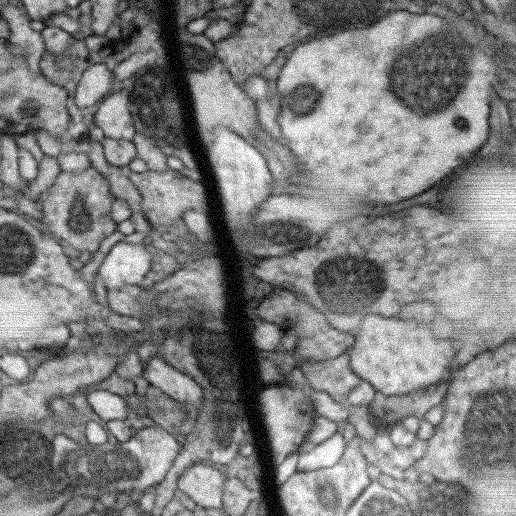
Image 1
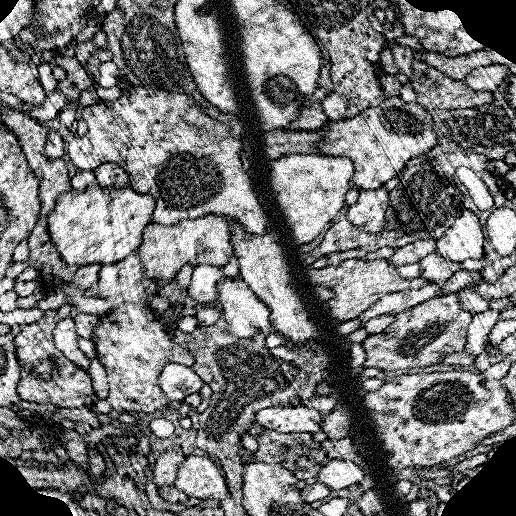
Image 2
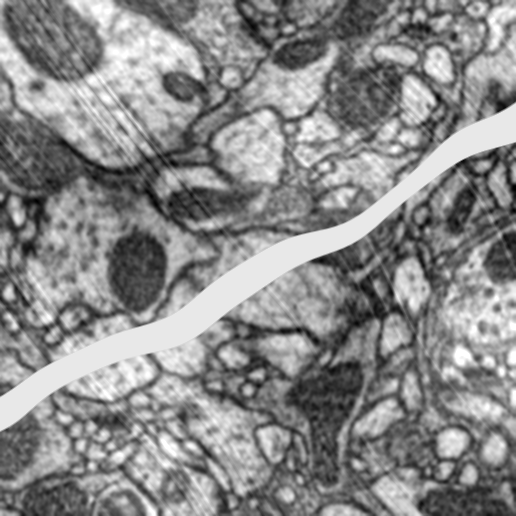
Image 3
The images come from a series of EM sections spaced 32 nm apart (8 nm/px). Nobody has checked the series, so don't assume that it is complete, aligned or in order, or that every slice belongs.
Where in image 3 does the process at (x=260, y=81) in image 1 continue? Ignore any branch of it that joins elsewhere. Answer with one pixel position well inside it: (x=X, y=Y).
(x=233, y=77)

